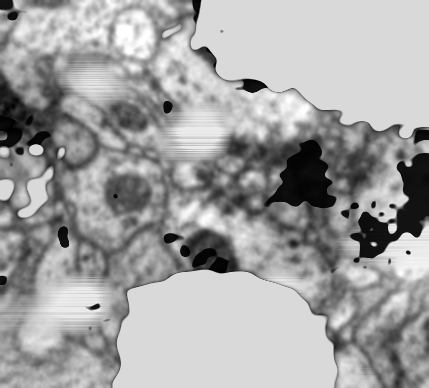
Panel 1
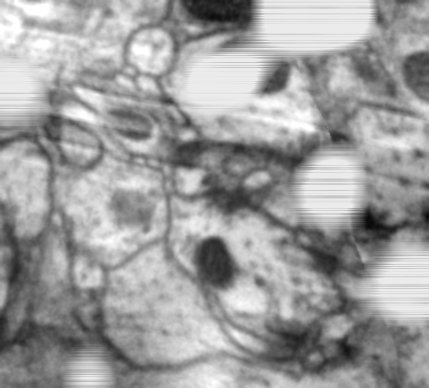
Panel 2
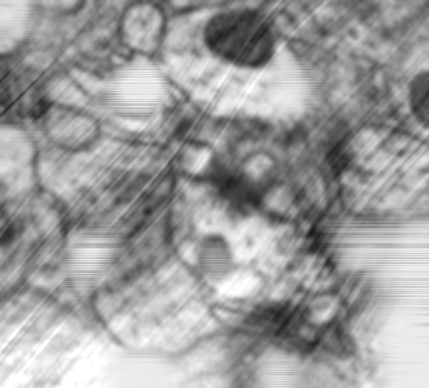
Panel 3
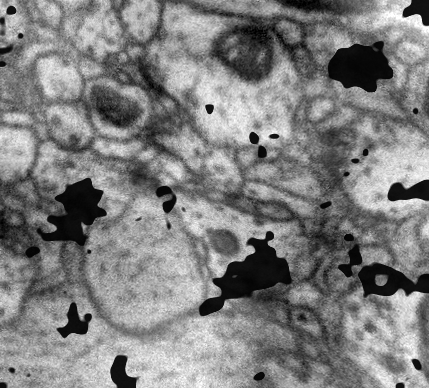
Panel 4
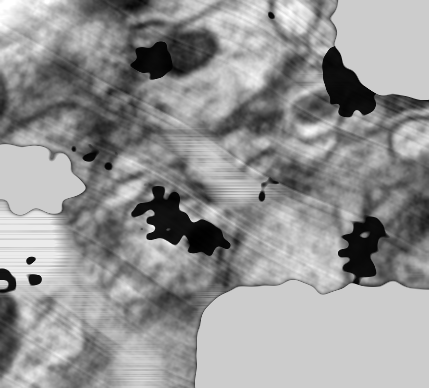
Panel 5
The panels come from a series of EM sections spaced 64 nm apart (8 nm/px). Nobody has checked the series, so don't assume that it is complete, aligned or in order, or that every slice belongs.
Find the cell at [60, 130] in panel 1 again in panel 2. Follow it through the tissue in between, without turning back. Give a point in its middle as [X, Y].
[80, 148]

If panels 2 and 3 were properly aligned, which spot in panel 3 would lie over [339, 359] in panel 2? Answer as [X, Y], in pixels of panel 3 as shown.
[331, 343]

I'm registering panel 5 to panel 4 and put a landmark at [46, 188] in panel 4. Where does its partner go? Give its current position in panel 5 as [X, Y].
[378, 175]

